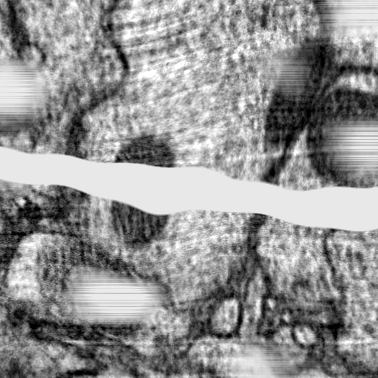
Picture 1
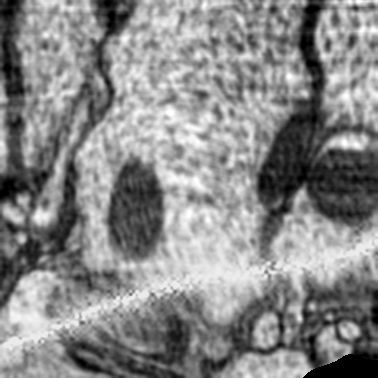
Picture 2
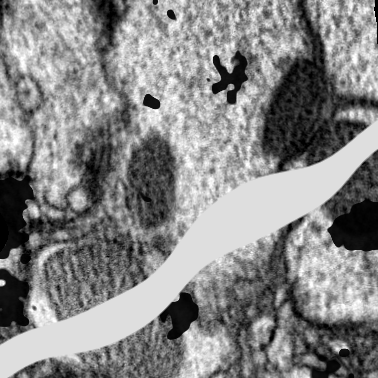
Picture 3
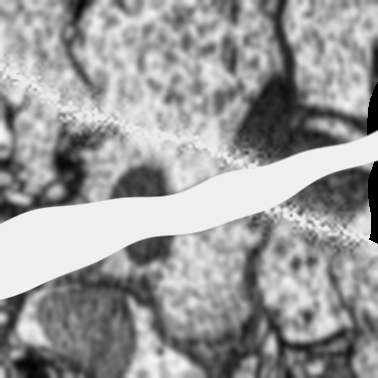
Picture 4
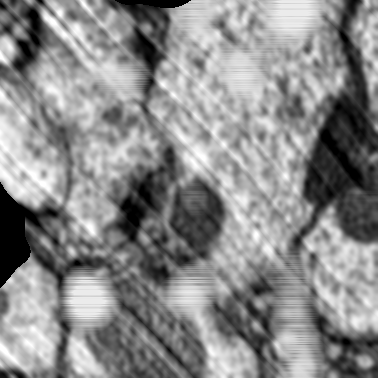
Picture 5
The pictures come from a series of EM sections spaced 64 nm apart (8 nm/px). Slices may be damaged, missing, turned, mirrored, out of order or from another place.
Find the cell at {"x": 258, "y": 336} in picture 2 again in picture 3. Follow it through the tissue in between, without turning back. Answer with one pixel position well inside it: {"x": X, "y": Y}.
{"x": 261, "y": 330}

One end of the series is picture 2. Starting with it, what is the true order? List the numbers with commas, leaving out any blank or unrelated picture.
2, 1, 4, 3, 5

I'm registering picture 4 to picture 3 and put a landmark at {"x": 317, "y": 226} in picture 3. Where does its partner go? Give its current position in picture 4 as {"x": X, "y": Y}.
{"x": 282, "y": 249}

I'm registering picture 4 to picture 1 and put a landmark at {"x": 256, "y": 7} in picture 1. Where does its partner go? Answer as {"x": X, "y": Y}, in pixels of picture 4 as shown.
{"x": 224, "y": 54}

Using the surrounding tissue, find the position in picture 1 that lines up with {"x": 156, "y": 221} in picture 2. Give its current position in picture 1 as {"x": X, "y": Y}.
{"x": 157, "y": 225}

